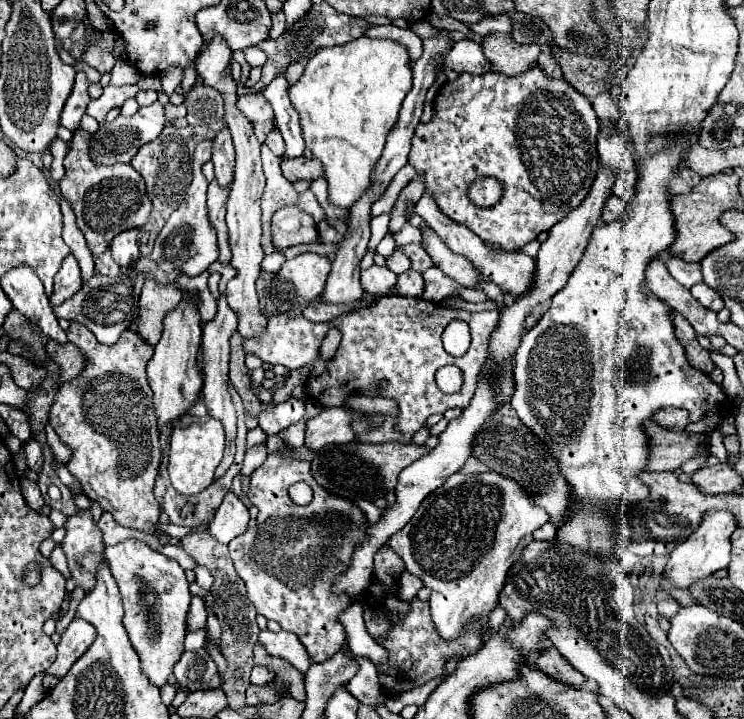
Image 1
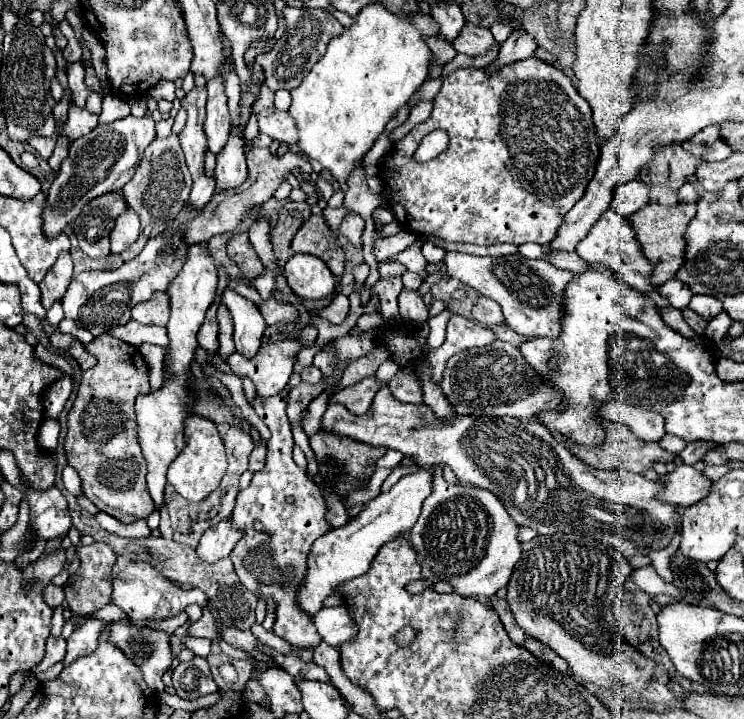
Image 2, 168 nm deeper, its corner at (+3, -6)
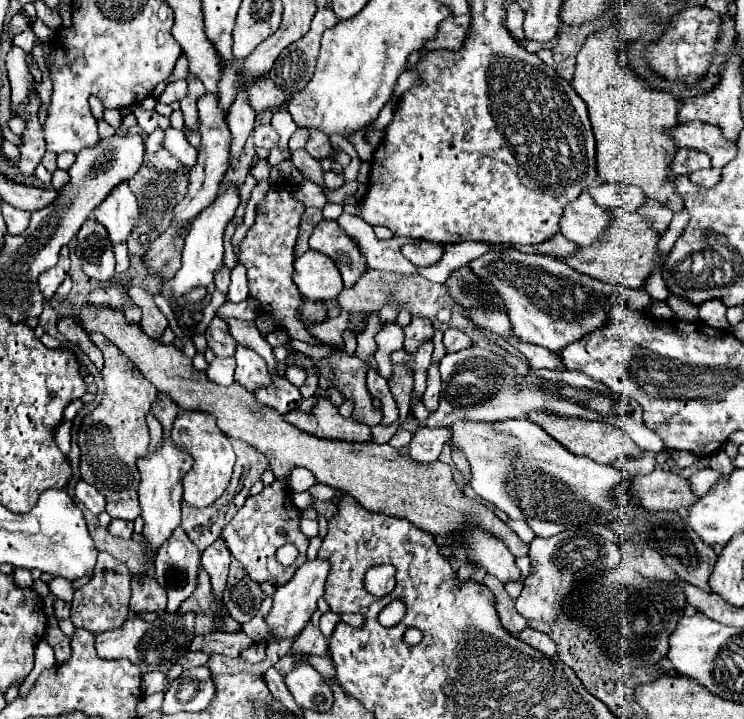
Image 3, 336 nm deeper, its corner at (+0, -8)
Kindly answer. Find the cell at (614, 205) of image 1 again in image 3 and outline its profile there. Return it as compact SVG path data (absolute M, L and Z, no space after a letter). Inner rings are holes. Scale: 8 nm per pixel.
M583 191L573 203L565 205L559 227L567 239L587 247L587 243L593 243L595 237L607 229L607 223L611 223L611 215L595 205L591 195Z

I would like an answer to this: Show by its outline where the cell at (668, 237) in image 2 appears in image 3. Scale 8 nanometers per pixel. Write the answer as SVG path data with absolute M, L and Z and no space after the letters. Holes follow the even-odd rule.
M615 211L615 217L611 221L611 227L603 231L603 235L589 247L577 247L577 251L569 257L555 257L561 263L567 263L579 273L585 273L589 277L595 277L603 283L611 285L623 285L641 289L645 277L651 273L651 267L655 263L655 247L657 247L657 235L649 223L643 221L637 213L627 211Z

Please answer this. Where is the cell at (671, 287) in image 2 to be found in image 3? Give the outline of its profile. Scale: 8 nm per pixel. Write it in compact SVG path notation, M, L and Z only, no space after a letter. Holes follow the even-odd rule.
M669 295L667 305L673 309L677 319L681 319L681 321L695 321L695 319L699 319L697 317L697 309L691 307L691 303L683 303L683 299L671 299L671 295Z

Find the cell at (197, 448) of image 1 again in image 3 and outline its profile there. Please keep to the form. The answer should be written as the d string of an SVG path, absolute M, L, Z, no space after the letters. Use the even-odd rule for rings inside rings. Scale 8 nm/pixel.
M185 411L181 413L171 431L171 439L177 447L185 449L193 457L193 467L183 479L183 501L193 507L209 507L215 499L223 495L223 491L229 485L233 465L235 465L235 453L231 449L231 441L221 433L217 427L217 421L213 415L203 411Z

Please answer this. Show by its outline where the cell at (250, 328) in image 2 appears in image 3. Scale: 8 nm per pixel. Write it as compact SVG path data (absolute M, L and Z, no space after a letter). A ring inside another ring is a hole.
M237 347L235 359L237 359L235 381L239 385L243 385L247 391L255 391L255 389L261 389L261 387L267 387L273 383L273 375L271 375L267 363L255 351Z

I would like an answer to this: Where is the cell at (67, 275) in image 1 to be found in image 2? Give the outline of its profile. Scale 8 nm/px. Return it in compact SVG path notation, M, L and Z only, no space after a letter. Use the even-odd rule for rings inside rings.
M62 253L56 265L48 271L48 277L44 277L44 281L40 283L44 309L50 309L56 301L64 297L70 281L72 281L72 259L70 253Z

